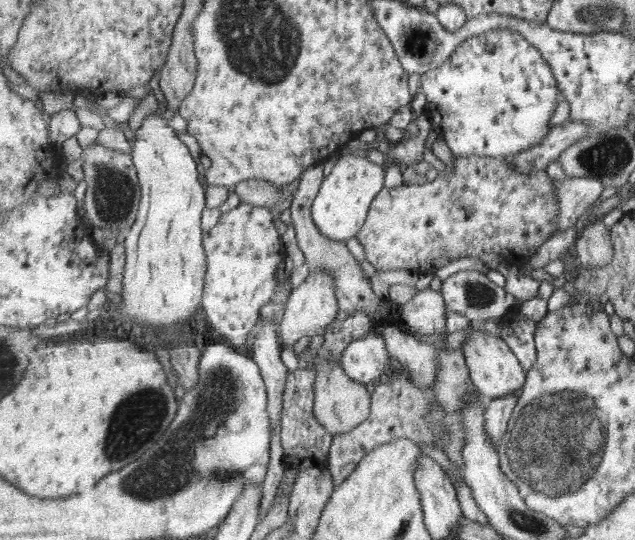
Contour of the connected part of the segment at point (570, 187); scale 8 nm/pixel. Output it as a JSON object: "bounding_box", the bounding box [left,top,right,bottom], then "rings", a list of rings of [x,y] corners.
{"bounding_box":[554,177,604,233],"rings":[[[565,177],[554,178],[554,193],[559,203],[558,233],[572,228],[578,224],[578,216],[590,210],[596,203],[600,194],[604,192],[604,186],[598,178]]]}

